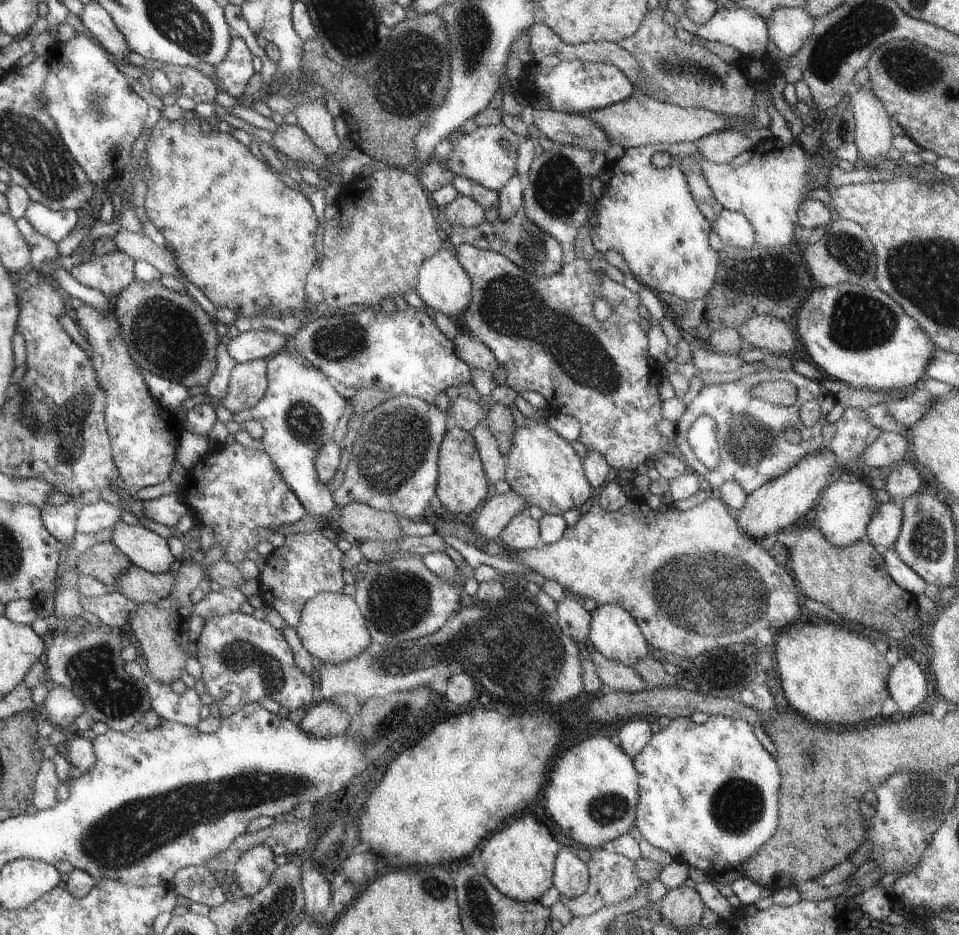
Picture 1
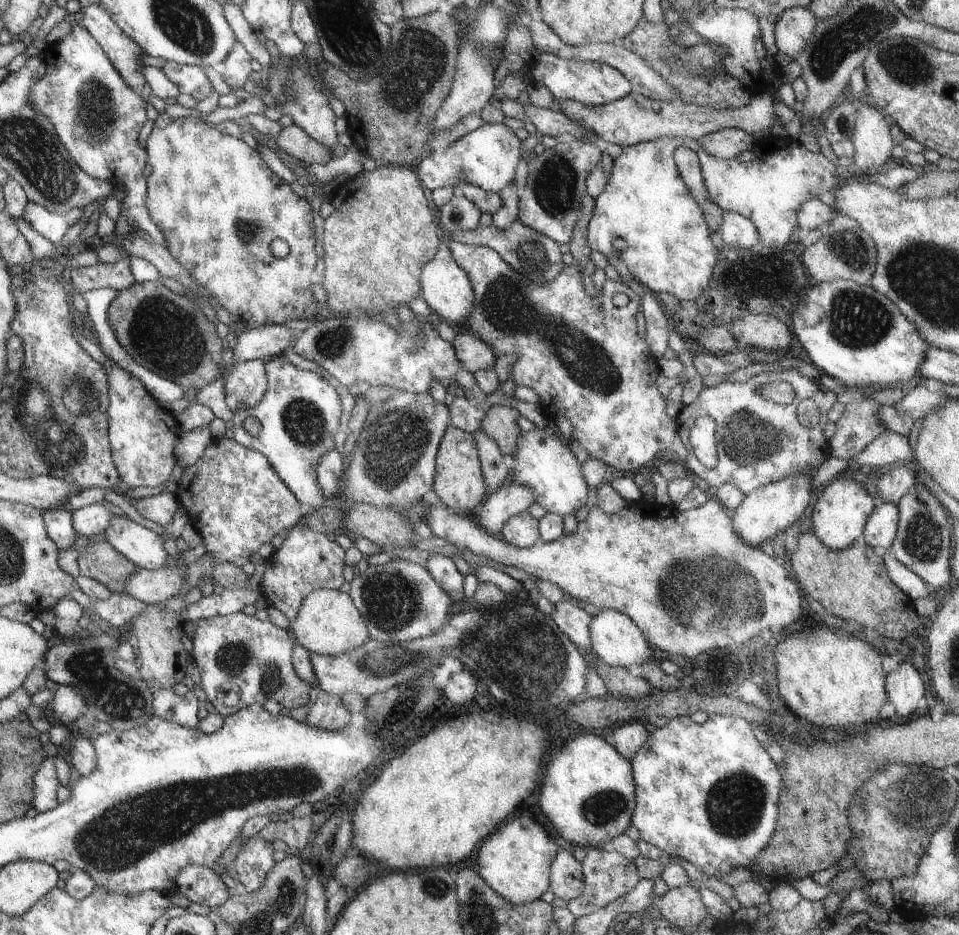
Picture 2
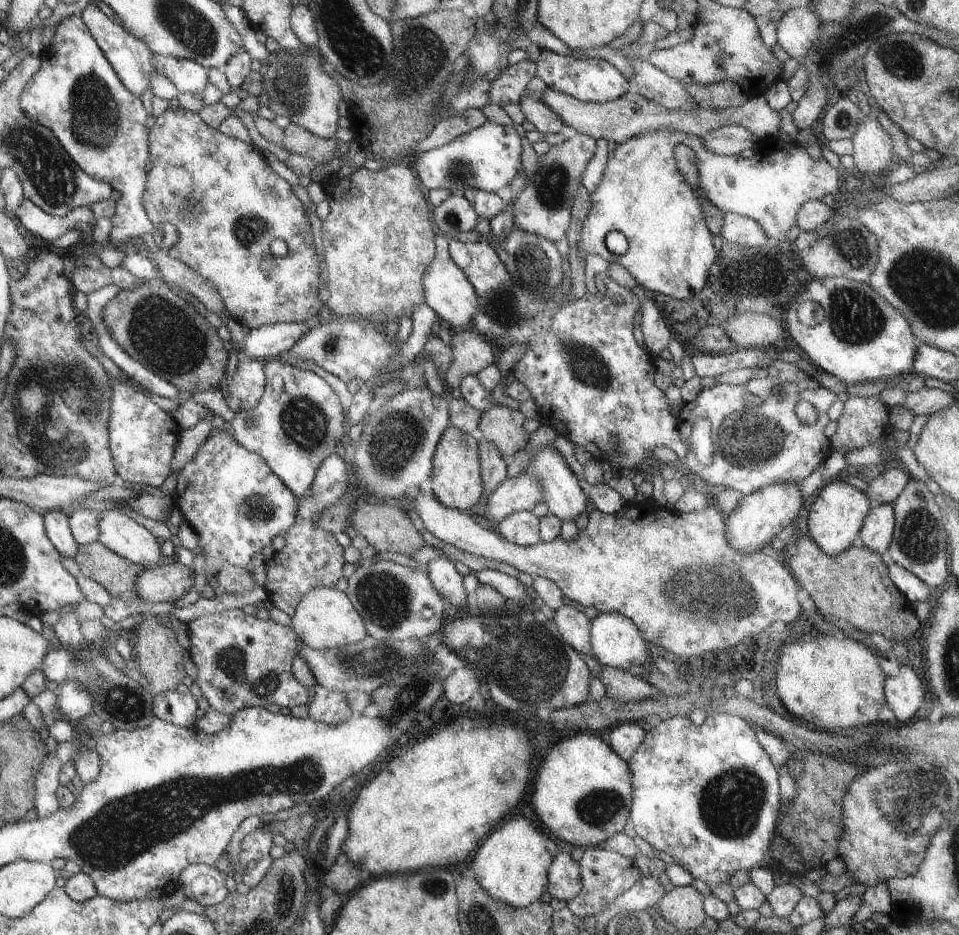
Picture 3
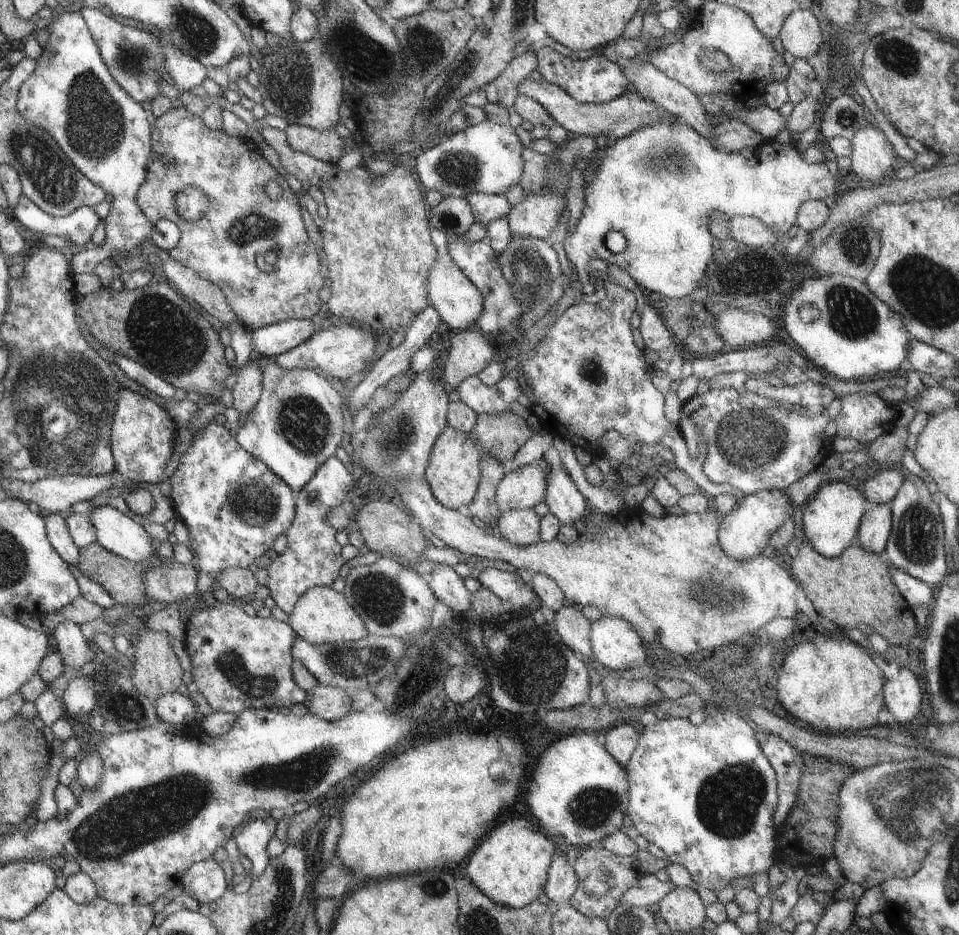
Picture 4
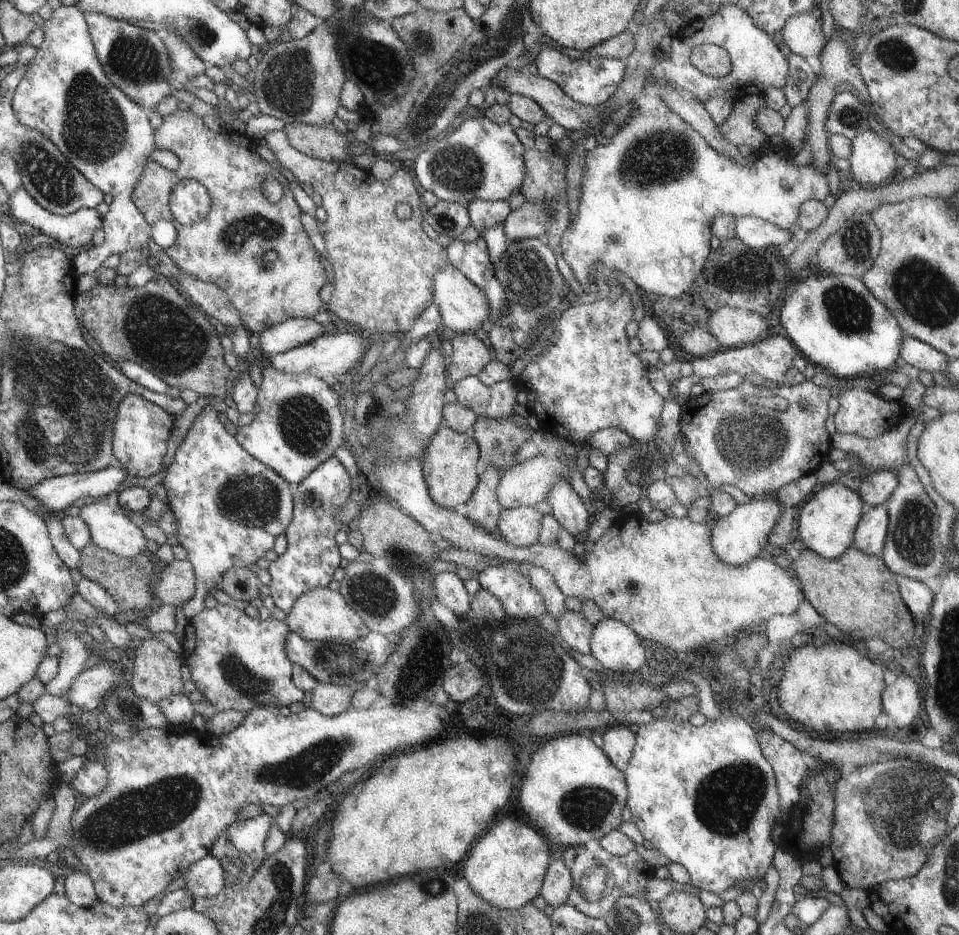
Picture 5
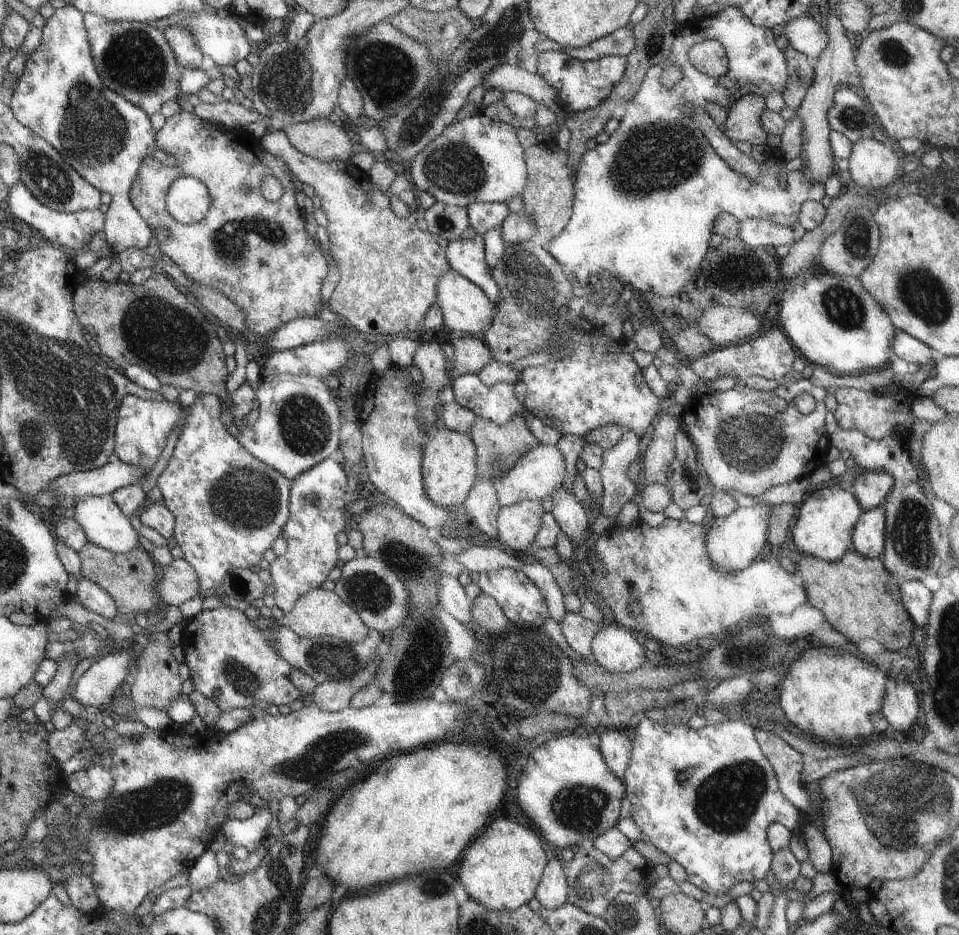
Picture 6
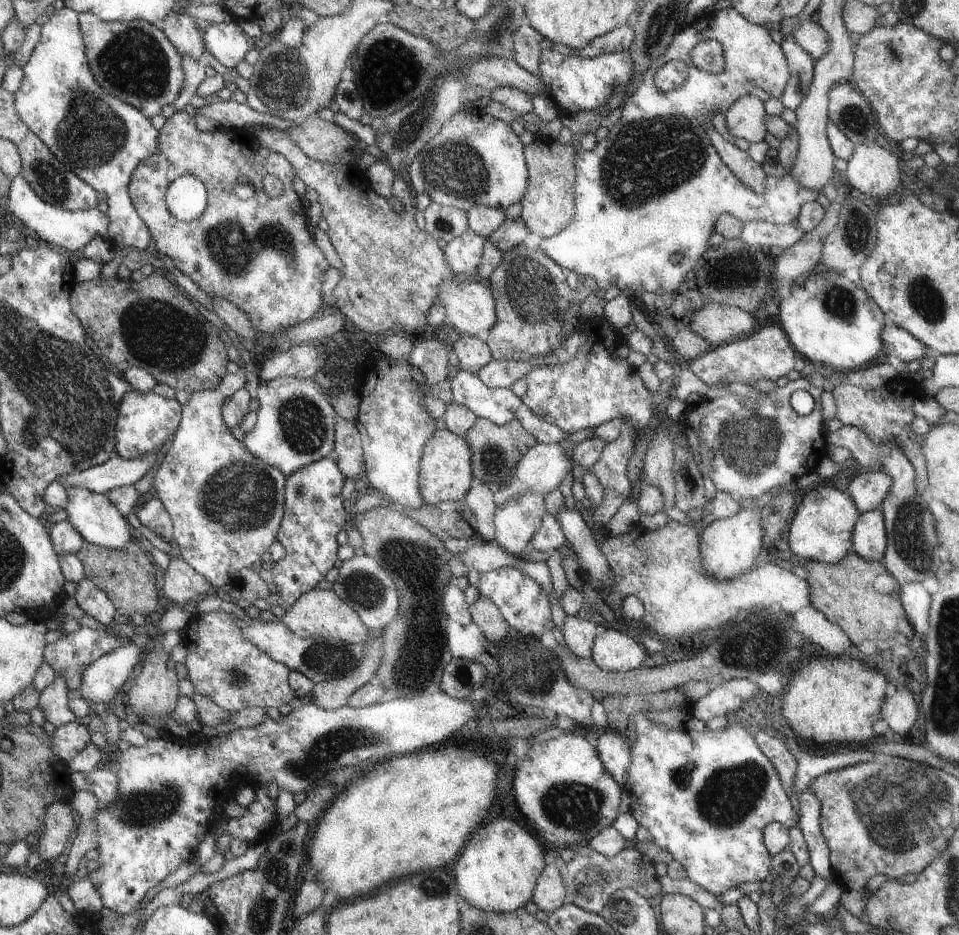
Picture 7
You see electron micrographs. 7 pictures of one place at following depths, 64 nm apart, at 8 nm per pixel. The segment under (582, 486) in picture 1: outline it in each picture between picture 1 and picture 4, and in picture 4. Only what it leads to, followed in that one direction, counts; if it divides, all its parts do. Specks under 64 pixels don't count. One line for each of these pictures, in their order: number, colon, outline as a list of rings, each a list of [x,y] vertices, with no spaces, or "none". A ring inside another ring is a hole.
2: [[[533,428],[531,432],[521,432],[519,446],[507,458],[507,462],[511,468],[511,482],[531,488],[531,492],[535,494],[535,502],[547,512],[565,518],[575,516],[575,512],[587,504],[589,488],[581,476],[581,466],[561,438],[549,436],[545,430],[539,428]]]
3: [[[553,446],[537,452],[531,460],[531,464],[523,470],[531,476],[537,476],[541,486],[543,486],[543,498],[541,502],[549,508],[549,514],[557,516],[563,524],[565,522],[575,522],[579,518],[581,512],[585,512],[585,504],[587,504],[587,496],[583,492],[583,488],[579,486],[579,480],[575,476],[575,472],[569,468],[567,460],[563,458],[561,452],[555,452]]]
4: [[[549,466],[547,476],[547,490],[543,502],[549,508],[549,514],[553,514],[561,526],[575,526],[575,522],[585,520],[587,516],[587,504],[581,492],[577,492],[573,480],[561,466]]]

